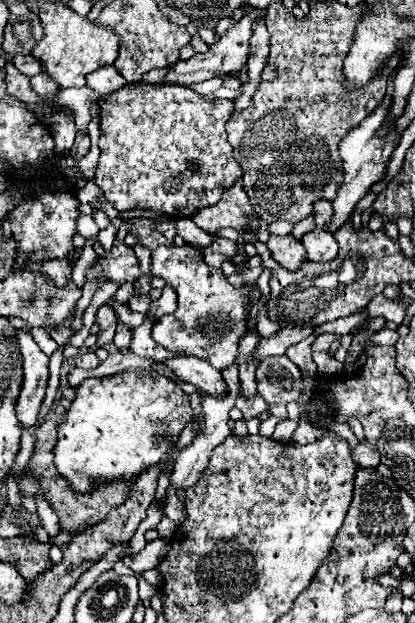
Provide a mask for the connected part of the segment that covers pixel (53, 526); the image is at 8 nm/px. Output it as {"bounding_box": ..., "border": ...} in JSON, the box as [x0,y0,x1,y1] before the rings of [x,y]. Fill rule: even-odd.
{"bounding_box":[34,492,60,538],"border":[[[42,492],[35,494],[34,499],[37,505],[37,513],[41,518],[44,529],[50,538],[54,538],[60,532],[59,518],[57,514],[53,511]]]}

